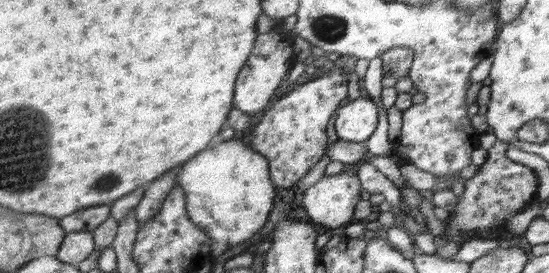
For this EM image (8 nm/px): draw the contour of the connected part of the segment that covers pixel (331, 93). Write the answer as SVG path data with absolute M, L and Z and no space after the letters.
M328 66L329 71L324 75L309 79L273 102L271 109L259 115L252 129L241 137L249 147L270 160L270 177L281 189L290 189L319 163L327 147L327 123L347 97L347 81L341 67Z

